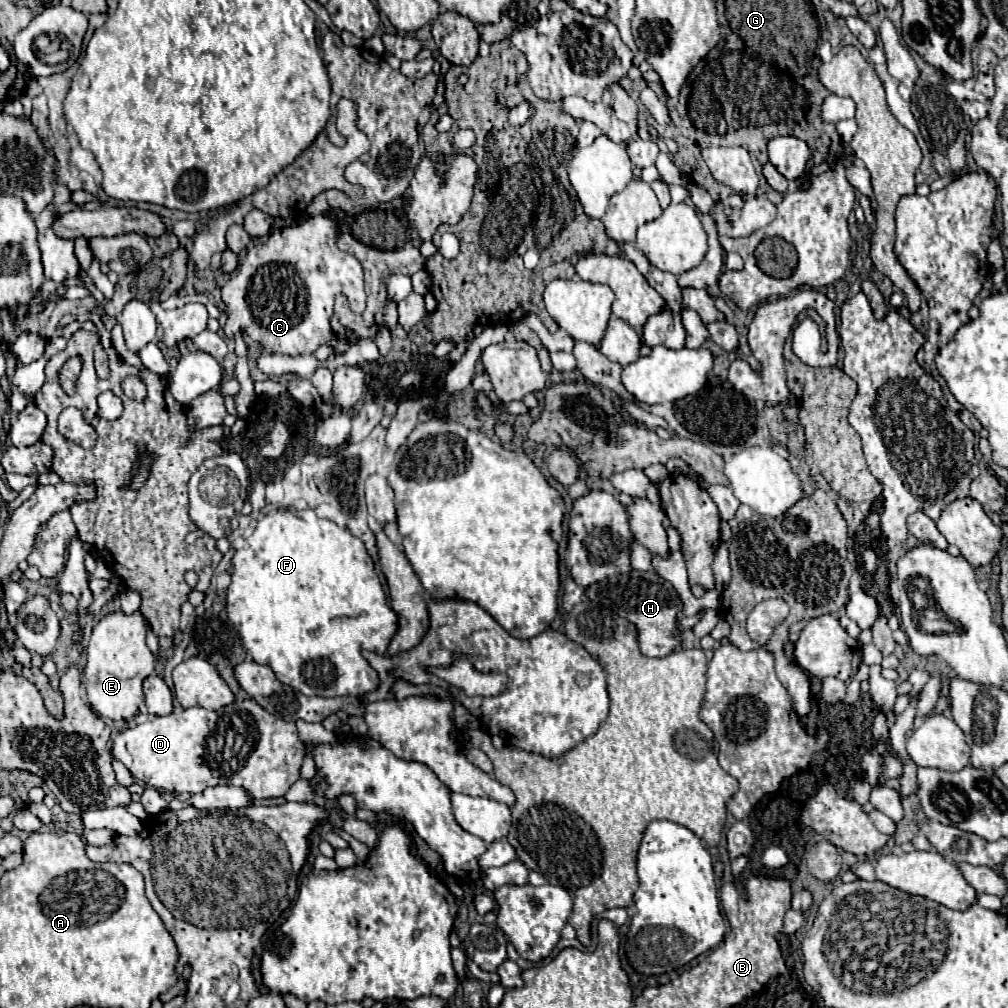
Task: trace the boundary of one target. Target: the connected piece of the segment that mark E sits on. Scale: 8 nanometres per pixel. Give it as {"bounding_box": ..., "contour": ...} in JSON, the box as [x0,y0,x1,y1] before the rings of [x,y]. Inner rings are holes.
{"bounding_box":[84,611,156,721],"contour":[[[114,611],[96,623],[86,651],[88,659],[84,667],[84,689],[90,707],[98,715],[112,721],[132,721],[138,713],[138,707],[144,701],[142,683],[156,665],[156,659],[146,645],[146,633],[148,621],[140,611],[132,615]]]}

